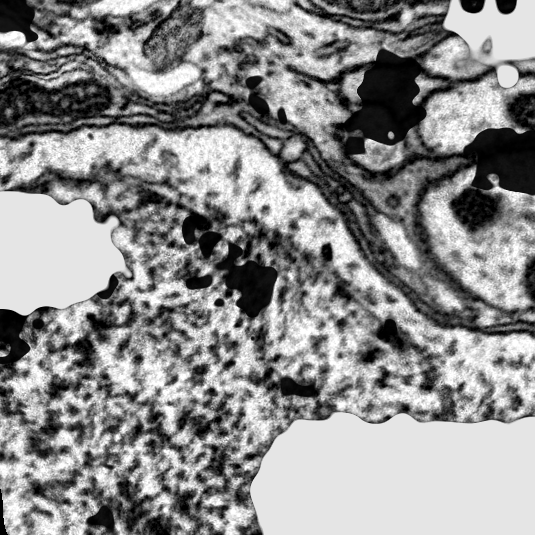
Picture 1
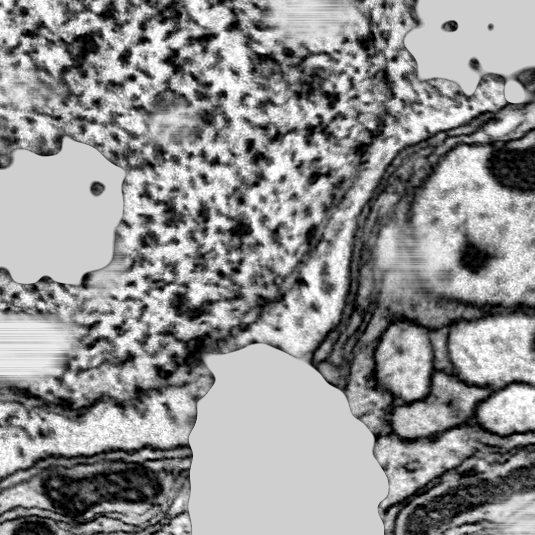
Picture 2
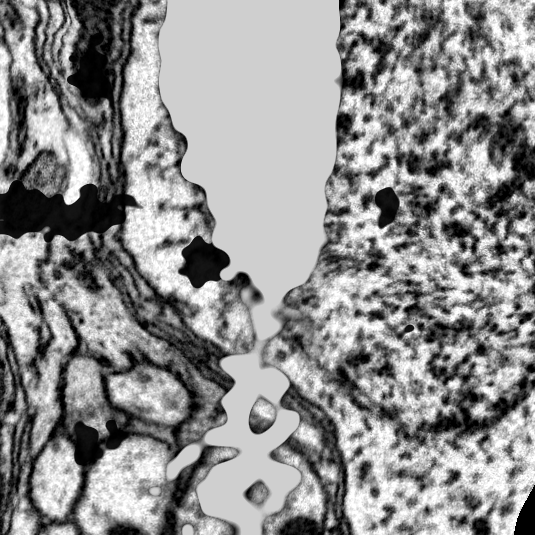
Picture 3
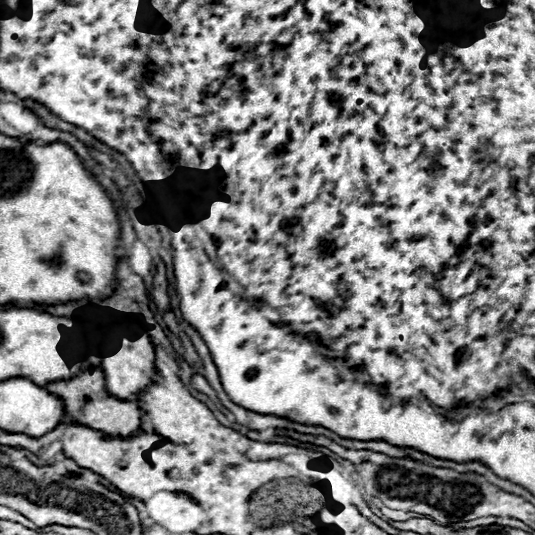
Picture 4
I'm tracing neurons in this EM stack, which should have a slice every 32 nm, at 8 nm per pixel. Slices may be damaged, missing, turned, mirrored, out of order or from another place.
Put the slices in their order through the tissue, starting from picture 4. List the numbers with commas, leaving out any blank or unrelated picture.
4, 2, 1, 3

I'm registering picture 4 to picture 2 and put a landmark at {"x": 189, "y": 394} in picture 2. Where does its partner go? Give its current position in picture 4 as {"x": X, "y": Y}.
{"x": 334, "y": 388}

